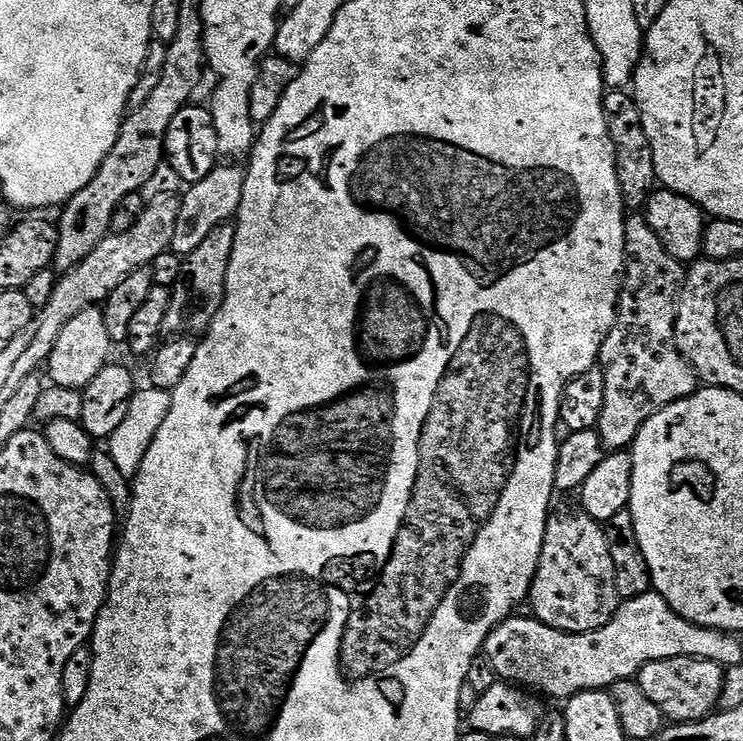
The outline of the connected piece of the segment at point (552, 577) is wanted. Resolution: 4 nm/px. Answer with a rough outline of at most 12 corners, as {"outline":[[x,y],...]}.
{"outline":[[553,511],[528,591],[563,632],[604,628],[622,603],[604,525]]}

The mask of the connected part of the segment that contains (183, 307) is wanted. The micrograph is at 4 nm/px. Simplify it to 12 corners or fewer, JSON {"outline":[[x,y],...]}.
{"outline":[[235,223],[183,257],[165,333],[207,332],[224,300]]}

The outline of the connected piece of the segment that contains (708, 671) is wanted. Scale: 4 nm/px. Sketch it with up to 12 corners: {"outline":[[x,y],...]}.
{"outline":[[698,658],[642,666],[642,691],[669,720],[717,711],[725,669]]}

